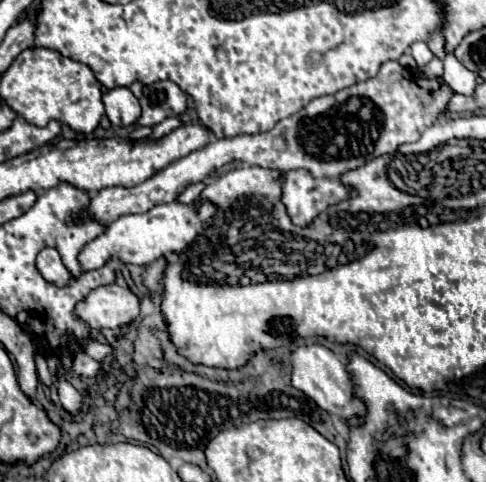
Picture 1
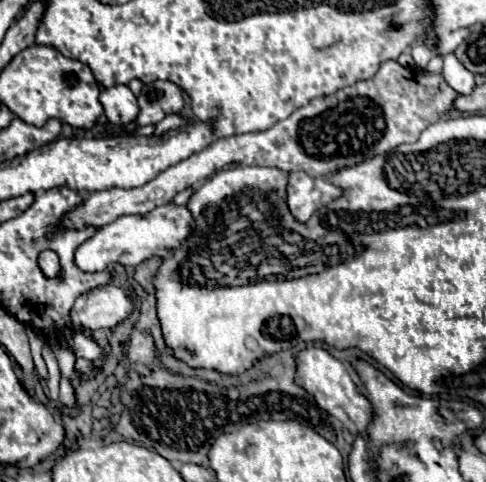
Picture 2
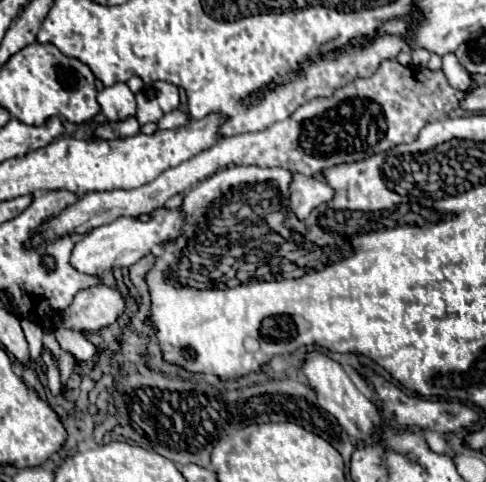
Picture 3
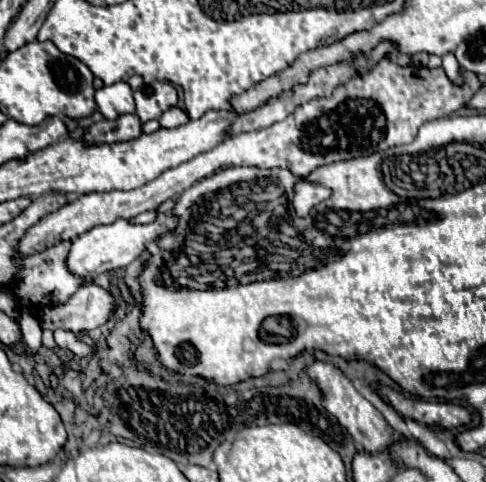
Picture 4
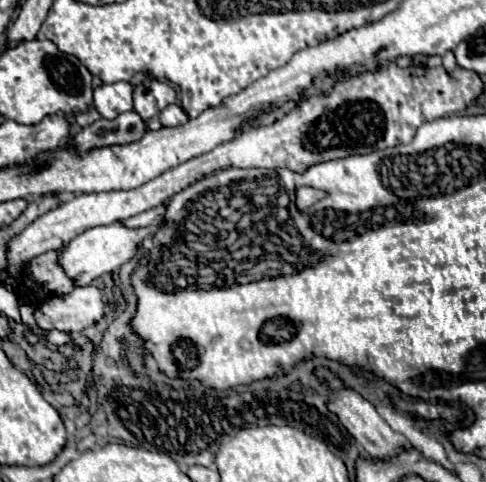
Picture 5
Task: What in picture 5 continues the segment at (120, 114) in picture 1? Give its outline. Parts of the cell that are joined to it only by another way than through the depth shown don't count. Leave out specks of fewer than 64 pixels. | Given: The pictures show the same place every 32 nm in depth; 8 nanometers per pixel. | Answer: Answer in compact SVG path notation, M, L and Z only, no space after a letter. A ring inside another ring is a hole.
M114 82L114 84L102 84L94 88L94 108L106 120L114 120L118 114L134 110L132 84Z

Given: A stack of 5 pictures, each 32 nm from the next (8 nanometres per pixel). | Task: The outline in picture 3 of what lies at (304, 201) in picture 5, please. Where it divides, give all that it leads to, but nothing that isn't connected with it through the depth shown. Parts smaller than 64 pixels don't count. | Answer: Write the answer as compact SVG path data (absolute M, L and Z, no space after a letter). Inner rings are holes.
M294 174L292 176L292 186L290 186L290 206L292 212L304 220L308 218L308 214L320 206L322 202L328 202L334 196L334 190L318 178L306 178L302 174Z

